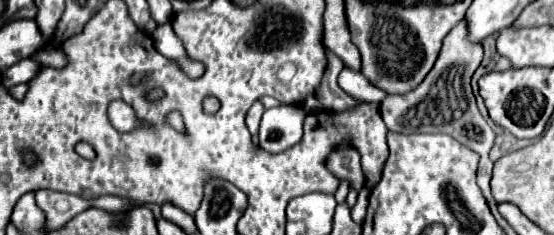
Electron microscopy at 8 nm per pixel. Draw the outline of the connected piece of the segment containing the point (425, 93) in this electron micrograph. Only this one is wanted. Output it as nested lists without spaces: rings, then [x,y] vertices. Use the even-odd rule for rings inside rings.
[[[463,18],[445,36],[439,58],[437,58],[433,70],[423,80],[423,84],[419,84],[419,88],[411,90],[409,94],[385,98],[379,106],[379,110],[381,110],[381,116],[383,116],[383,120],[385,120],[385,124],[391,132],[397,132],[397,134],[443,132],[443,134],[453,136],[457,142],[465,144],[473,152],[477,152],[481,156],[477,182],[479,182],[479,188],[481,188],[483,196],[487,198],[487,204],[489,204],[491,212],[497,214],[497,202],[491,196],[491,188],[489,188],[491,170],[493,170],[493,162],[489,160],[489,152],[491,152],[493,142],[495,142],[495,132],[491,130],[491,126],[481,116],[481,112],[475,104],[475,96],[471,92],[471,76],[479,68],[481,58],[483,58],[483,46],[469,40],[467,20]]]

